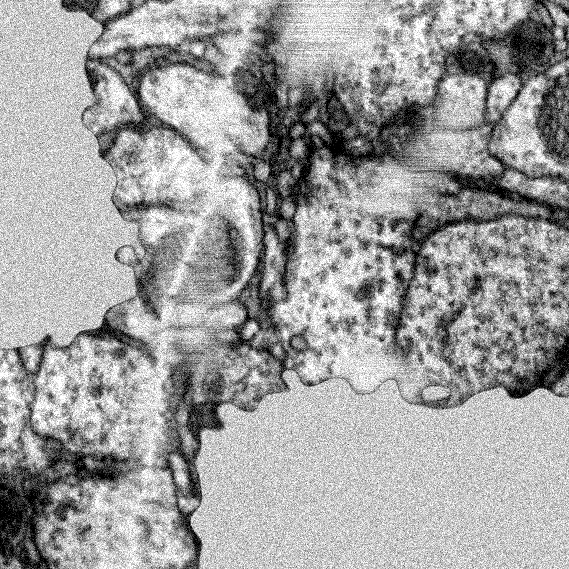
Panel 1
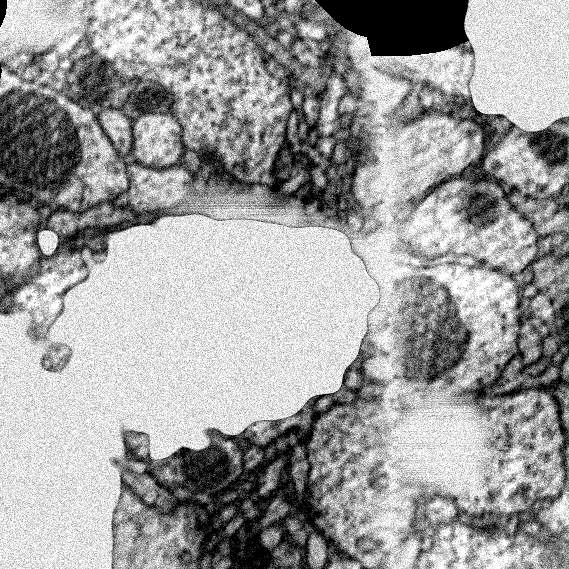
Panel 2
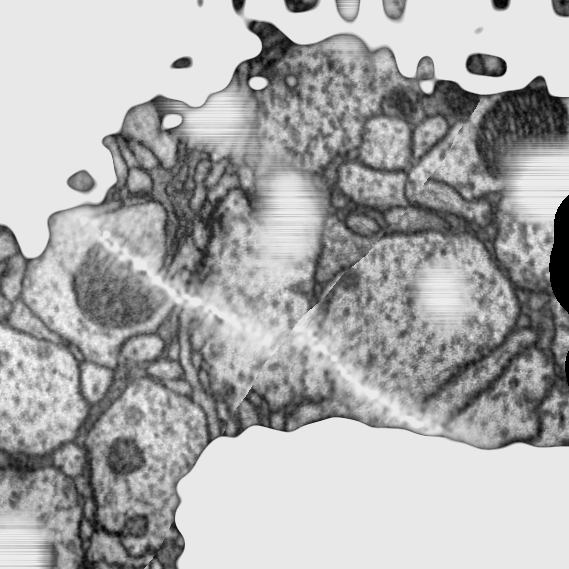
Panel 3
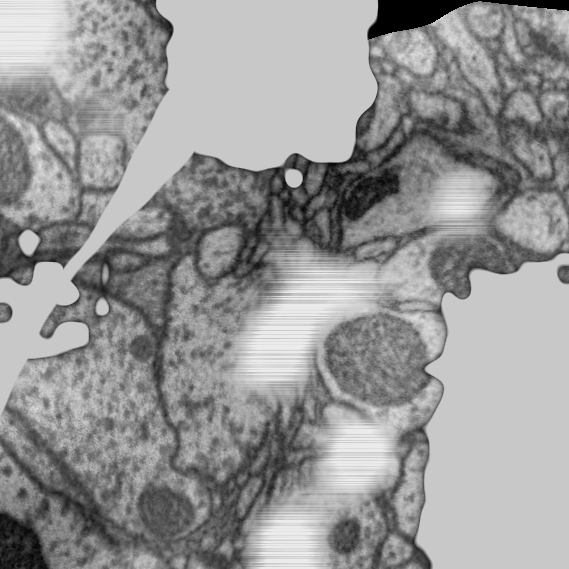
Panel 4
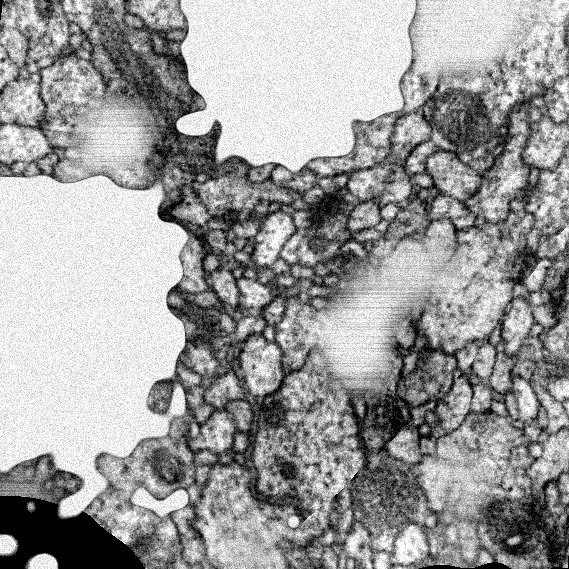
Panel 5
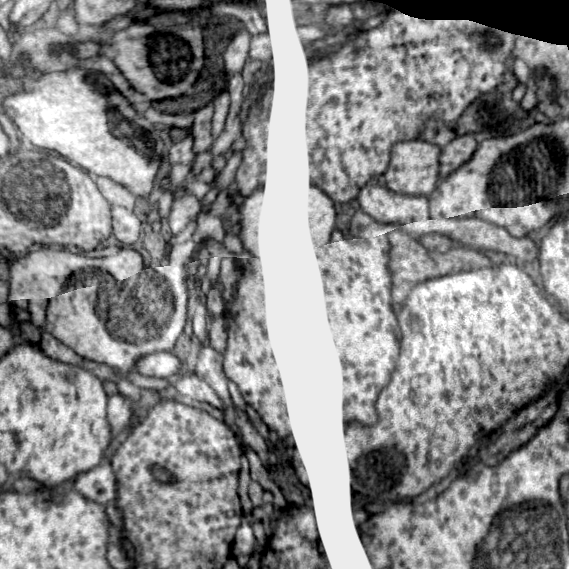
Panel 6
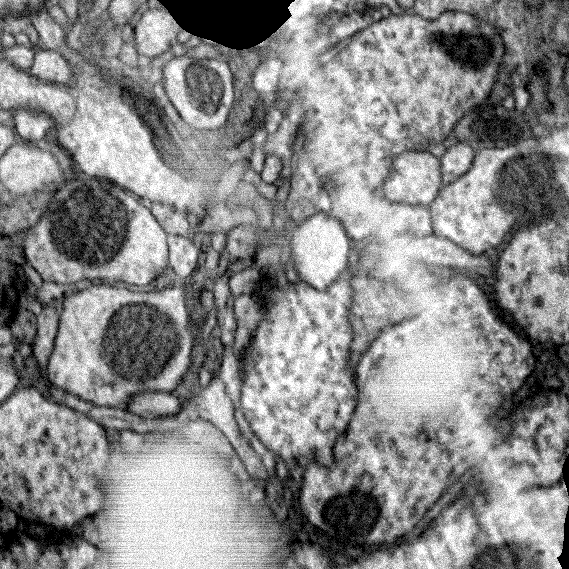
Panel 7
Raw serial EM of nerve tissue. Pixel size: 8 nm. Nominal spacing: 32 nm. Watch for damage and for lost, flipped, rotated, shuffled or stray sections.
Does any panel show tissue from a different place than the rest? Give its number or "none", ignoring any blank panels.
5

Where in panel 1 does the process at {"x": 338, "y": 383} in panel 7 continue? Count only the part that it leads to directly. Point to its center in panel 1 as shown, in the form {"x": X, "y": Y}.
{"x": 352, "y": 261}

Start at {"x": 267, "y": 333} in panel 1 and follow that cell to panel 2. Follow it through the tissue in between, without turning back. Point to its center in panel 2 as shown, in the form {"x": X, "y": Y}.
{"x": 342, "y": 395}

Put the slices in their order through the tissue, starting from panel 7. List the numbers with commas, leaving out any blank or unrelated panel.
7, 6, 4, 3, 2, 1

